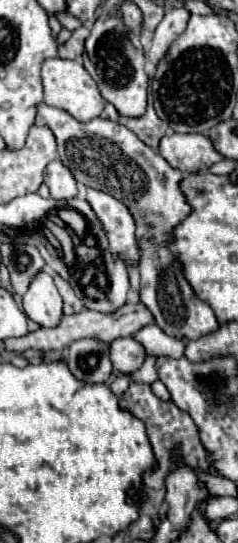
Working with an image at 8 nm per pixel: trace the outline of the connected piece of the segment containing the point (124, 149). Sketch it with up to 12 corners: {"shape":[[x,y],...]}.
{"shape":[[38,104],[74,178],[136,222],[140,300],[170,336],[218,328],[168,248],[182,174],[126,126]]}

